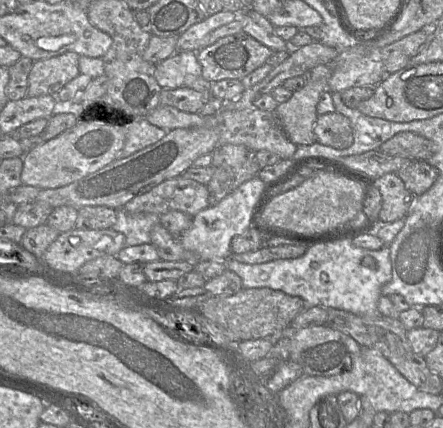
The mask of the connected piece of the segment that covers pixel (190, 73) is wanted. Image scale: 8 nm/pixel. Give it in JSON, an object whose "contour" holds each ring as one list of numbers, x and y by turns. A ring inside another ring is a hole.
{"contour":[[177,52,156,65,155,78,162,89,186,86,192,79,202,76,197,52]]}

